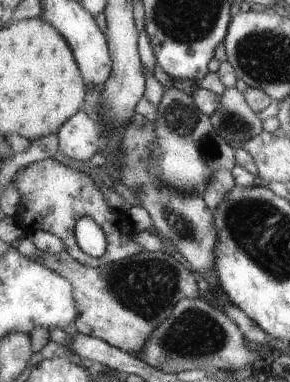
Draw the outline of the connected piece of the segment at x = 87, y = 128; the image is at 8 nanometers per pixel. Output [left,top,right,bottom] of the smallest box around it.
[56,111,102,161]

